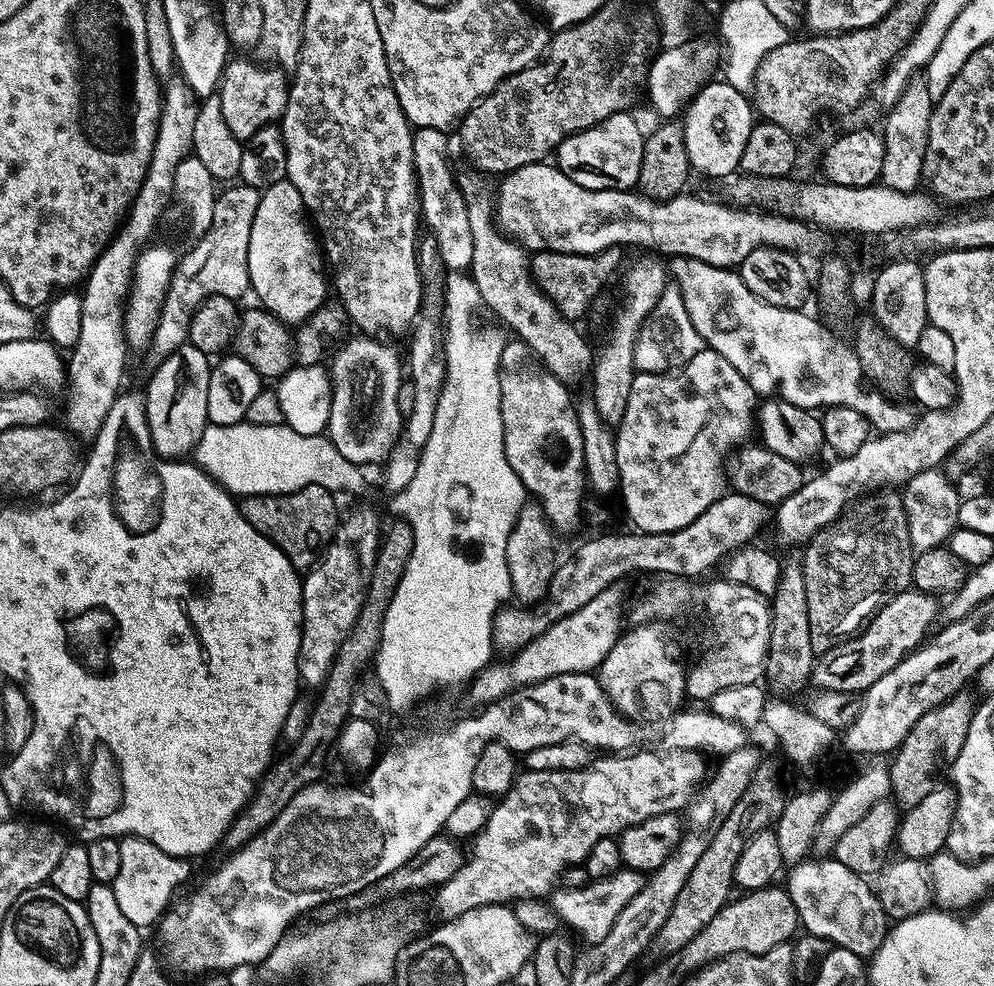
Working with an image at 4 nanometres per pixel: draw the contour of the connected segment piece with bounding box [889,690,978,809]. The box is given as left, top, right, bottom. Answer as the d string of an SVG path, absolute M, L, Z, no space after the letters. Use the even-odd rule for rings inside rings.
M968 690L957 693L943 704L931 708L914 724L910 734L900 744L893 757L894 762L889 765L889 772L892 782L891 793L901 807L913 808L914 805L922 802L922 799L932 794L938 787L936 778L939 770L943 766L945 769L946 761L956 760L961 753L978 703L970 693L971 691Z

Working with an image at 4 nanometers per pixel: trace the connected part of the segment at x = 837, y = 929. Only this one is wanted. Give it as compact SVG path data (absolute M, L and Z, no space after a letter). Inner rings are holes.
M807 858L791 865L786 881L788 893L800 916L803 931L812 936L821 936L832 946L849 948L856 954L871 958L890 927L890 918L876 897L873 885L858 875L850 866L844 866L835 858L813 860Z

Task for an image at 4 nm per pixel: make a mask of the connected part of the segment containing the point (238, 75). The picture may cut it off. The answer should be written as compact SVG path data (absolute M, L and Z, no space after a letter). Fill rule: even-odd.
M229 59L224 66L224 75L218 85L218 97L222 114L230 130L242 142L247 142L258 130L267 124L279 121L288 106L289 77L284 77L280 68L267 68L252 60Z

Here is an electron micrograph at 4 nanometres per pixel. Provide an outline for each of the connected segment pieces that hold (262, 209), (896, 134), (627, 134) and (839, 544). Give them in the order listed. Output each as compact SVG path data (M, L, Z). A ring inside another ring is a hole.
M285 178L267 185L260 193L258 210L254 214L254 226L250 228L250 250L248 251L248 282L251 291L261 305L269 312L279 316L289 325L296 326L308 320L326 304L330 296L330 276L324 273L324 256L320 244L312 233L309 213L304 207L304 199L292 181Z
M909 81L889 109L886 124L882 127L884 138L884 154L880 182L885 188L901 190L902 193L914 192L923 181L926 142L929 141L930 114L935 101L930 98L927 81Z
M631 111L619 112L593 128L568 136L554 153L555 163L586 190L635 189L640 183L646 132L632 115Z
M880 490L857 499L841 512L837 520L814 533L807 541L804 552L809 620L819 635L821 632L824 636L848 638L859 633L884 604L894 599L900 592L913 587L912 571L916 556L910 538L904 497L896 490Z

